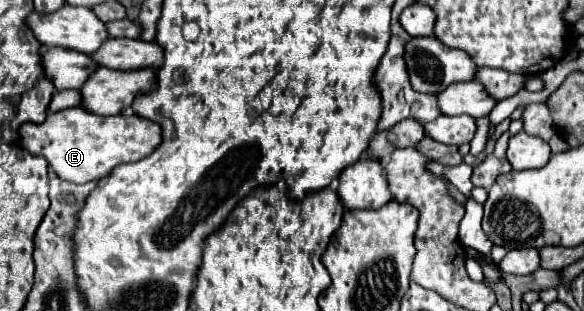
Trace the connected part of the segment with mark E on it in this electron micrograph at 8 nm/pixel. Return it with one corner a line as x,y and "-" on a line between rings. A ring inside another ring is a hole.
80,106
50,112
42,124
24,124
20,128
20,146
34,156
44,156
58,178
74,184
98,182
106,178
118,164
138,162
154,152
162,142
160,126
136,114
98,116
88,114

